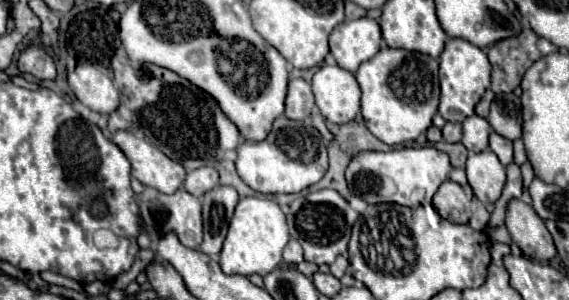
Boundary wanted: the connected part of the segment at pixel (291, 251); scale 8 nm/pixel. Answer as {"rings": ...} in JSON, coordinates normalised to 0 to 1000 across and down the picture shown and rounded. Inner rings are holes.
{"rings":[[[510,797],[510,810],[499,830],[499,877],[524,883],[527,870],[531,870],[531,823],[527,823],[527,810],[520,810],[517,797]]]}

